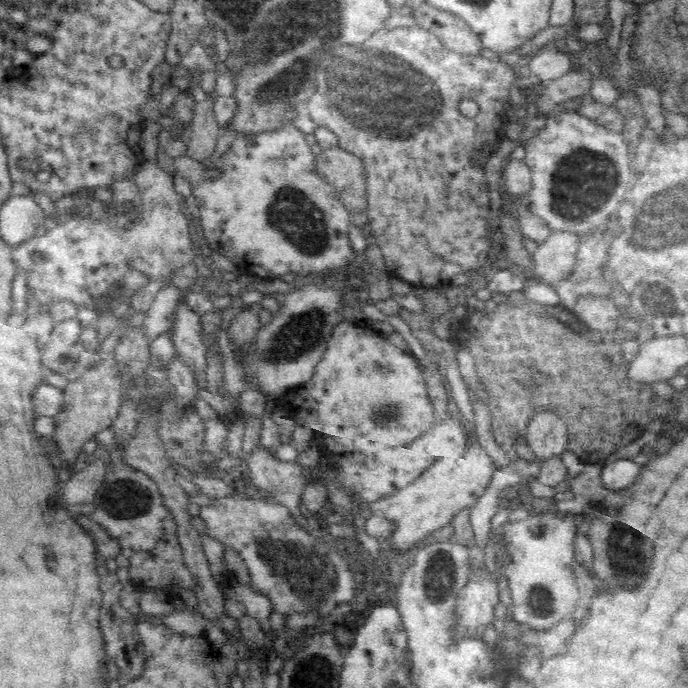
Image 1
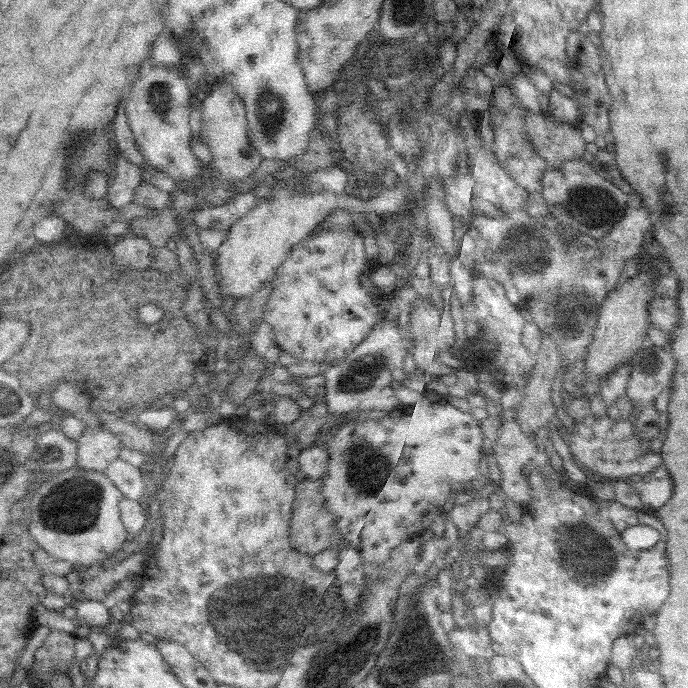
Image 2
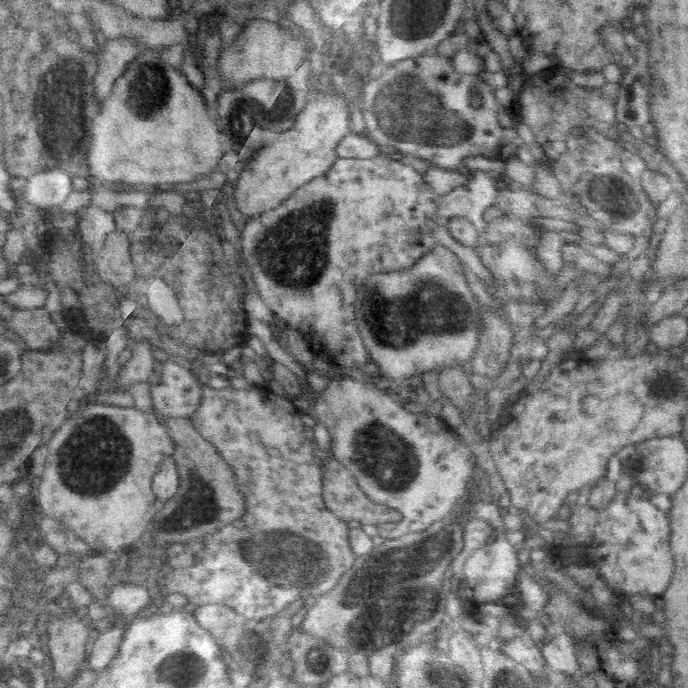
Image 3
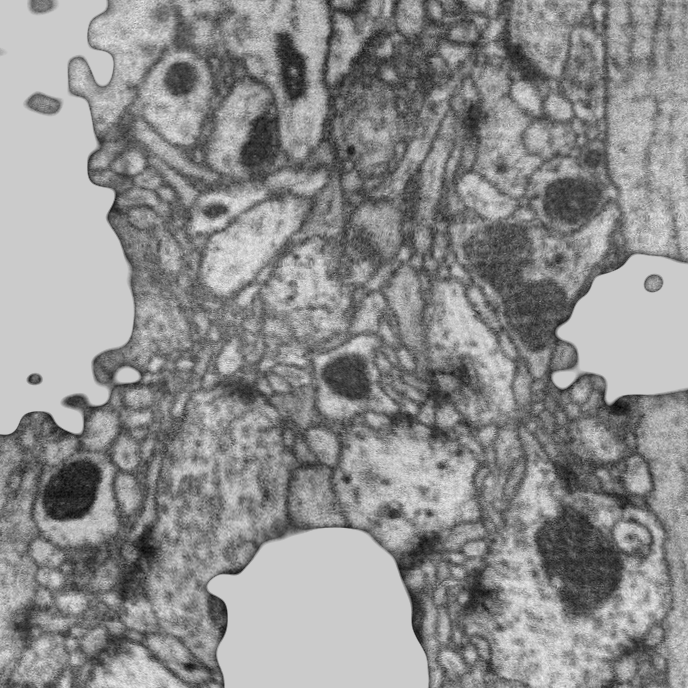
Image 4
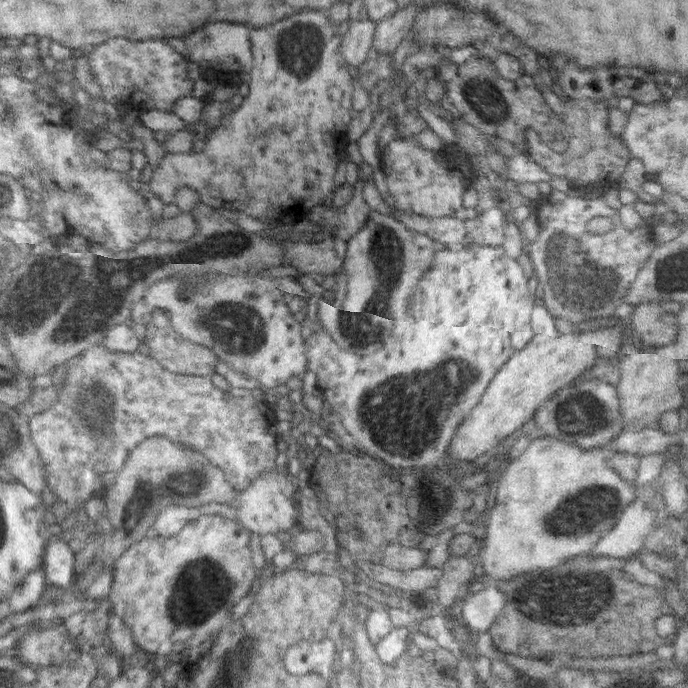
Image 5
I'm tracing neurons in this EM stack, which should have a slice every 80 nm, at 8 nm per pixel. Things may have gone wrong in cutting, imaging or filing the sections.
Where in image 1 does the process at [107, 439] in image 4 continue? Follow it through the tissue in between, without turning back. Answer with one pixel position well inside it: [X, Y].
[553, 261]

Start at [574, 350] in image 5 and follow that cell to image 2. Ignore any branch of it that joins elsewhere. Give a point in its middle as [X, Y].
[262, 241]

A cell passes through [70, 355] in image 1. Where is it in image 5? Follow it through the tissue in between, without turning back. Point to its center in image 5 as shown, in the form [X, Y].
[359, 38]

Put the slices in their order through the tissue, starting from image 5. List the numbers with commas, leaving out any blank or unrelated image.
5, 3, 1, 2, 4

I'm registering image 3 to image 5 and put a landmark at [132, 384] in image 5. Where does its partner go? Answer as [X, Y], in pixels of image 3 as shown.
[310, 528]

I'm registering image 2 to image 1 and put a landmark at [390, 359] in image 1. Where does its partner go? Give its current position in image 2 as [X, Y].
[294, 338]

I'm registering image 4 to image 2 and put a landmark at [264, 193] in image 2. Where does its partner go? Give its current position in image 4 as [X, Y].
[267, 182]

